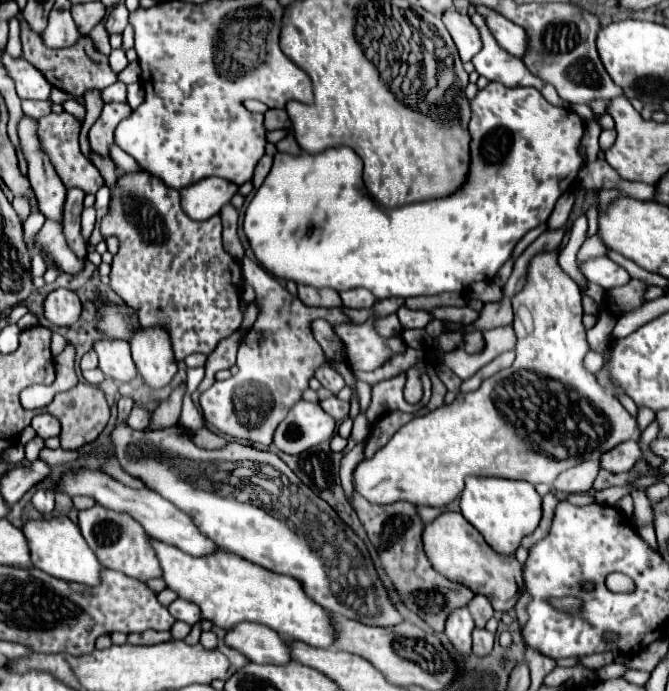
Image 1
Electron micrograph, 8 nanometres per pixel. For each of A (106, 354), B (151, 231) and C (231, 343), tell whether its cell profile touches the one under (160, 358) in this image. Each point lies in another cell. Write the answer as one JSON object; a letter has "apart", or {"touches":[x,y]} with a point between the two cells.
{"A":{"touches":[133,361]},"B":{"touches":[169,338]},"C":"apart"}

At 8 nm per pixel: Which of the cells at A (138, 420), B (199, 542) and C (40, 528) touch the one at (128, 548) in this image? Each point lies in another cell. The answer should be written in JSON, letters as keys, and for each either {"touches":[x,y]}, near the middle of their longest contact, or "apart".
{"A":"apart","B":{"touches":[129,514]},"C":{"touches":[89,546]}}

